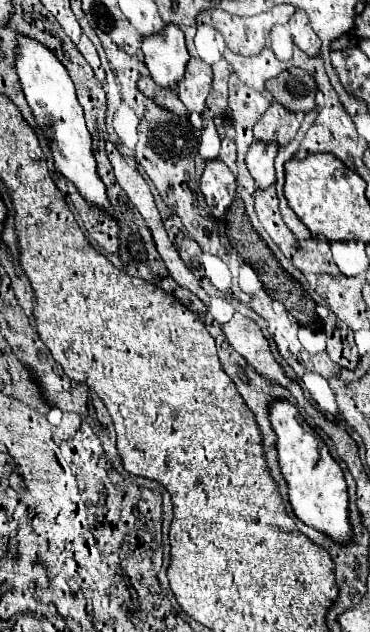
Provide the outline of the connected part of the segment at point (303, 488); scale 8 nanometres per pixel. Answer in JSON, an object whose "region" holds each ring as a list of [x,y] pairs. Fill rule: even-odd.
{"region":[[[285,398],[269,400],[269,420],[277,436],[277,462],[281,474],[289,486],[289,502],[299,520],[307,526],[327,532],[335,542],[347,544],[351,540],[349,508],[347,508],[347,484],[343,470],[333,460],[319,434],[303,420],[299,410]]]}

